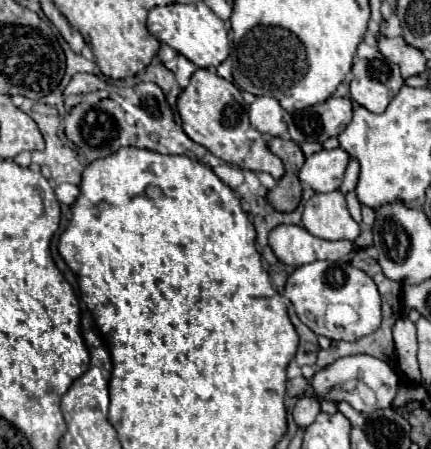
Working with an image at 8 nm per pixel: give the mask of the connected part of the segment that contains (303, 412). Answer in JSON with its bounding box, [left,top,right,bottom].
[292,395,320,427]

